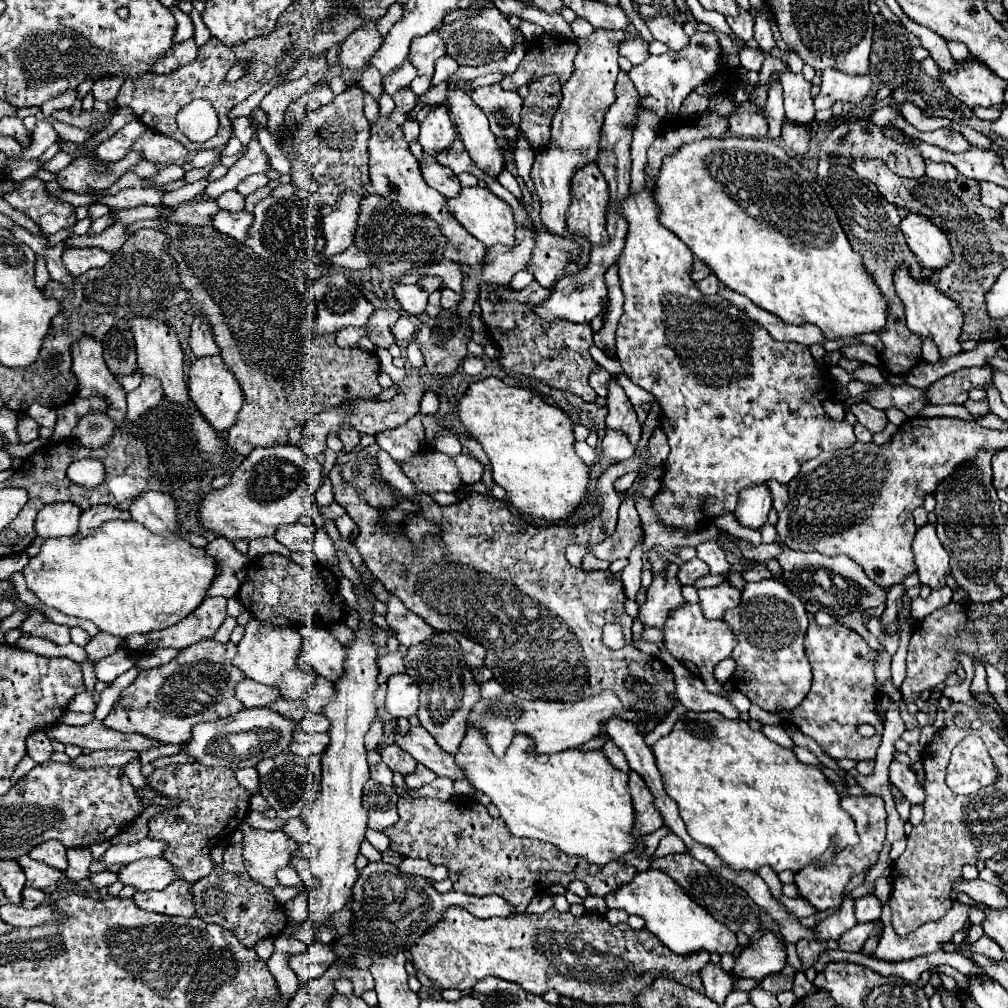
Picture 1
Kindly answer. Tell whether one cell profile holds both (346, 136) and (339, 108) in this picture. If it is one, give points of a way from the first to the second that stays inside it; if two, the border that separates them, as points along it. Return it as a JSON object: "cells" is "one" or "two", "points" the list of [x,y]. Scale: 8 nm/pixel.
{"cells":"one","points":[[345,122]]}

